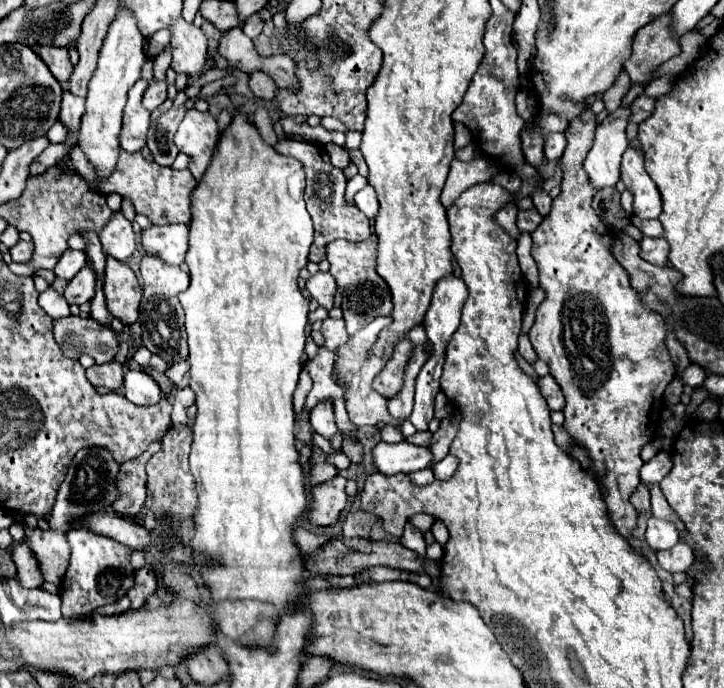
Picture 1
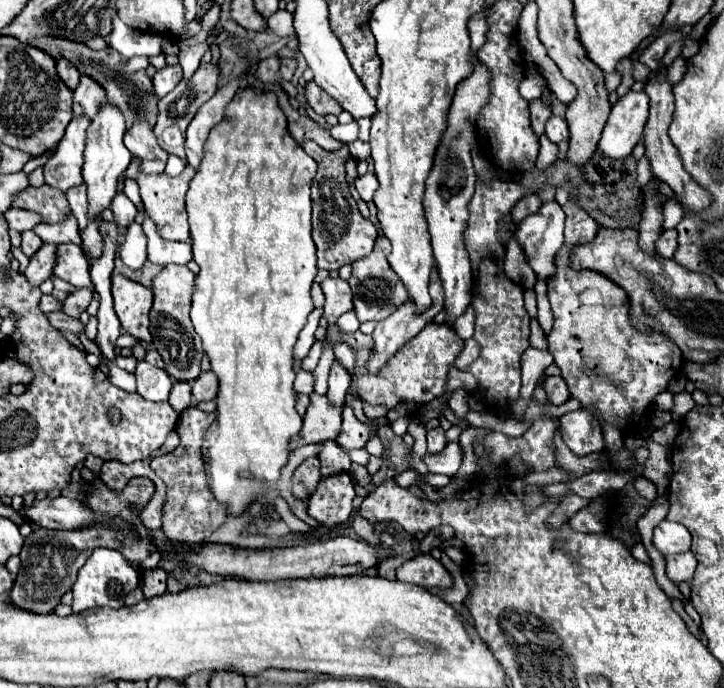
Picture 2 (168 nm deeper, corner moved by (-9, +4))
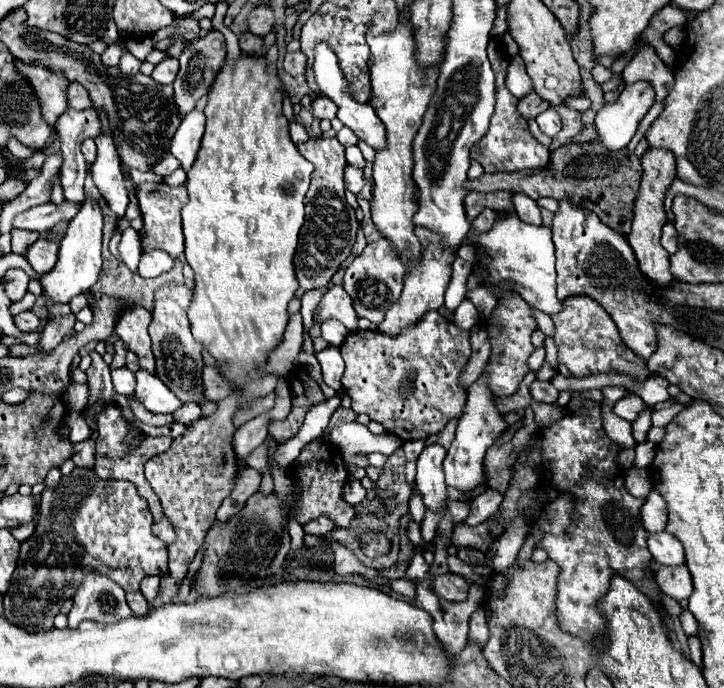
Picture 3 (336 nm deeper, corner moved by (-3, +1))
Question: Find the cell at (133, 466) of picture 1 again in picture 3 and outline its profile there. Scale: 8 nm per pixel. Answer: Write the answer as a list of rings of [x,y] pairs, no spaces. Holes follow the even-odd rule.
[[[111,403],[107,405],[99,417],[97,417],[97,461],[95,461],[95,467],[93,471],[97,473],[97,477],[101,479],[123,479],[123,481],[131,481],[137,485],[139,493],[149,501],[149,509],[151,509],[151,515],[153,515],[153,535],[157,535],[161,541],[165,543],[173,543],[175,539],[175,533],[171,529],[171,523],[167,521],[167,517],[163,515],[163,509],[161,509],[161,503],[159,497],[155,495],[154,491],[151,491],[151,485],[147,483],[145,475],[143,475],[143,465],[147,463],[149,457],[153,455],[159,455],[163,451],[169,449],[169,445],[172,444],[173,439],[168,436],[147,436],[147,439],[141,441],[139,447],[135,449],[129,449],[123,445],[123,417],[121,417],[121,409],[119,405]]]

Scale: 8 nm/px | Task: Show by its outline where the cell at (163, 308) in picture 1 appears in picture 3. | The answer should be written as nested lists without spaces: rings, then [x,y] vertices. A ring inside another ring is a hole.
[[[165,283],[155,291],[155,307],[153,307],[153,319],[149,325],[149,335],[153,341],[153,355],[157,361],[157,377],[181,399],[181,401],[195,401],[203,403],[203,383],[201,383],[201,373],[203,373],[203,359],[201,351],[203,345],[197,343],[189,331],[189,321],[187,321],[187,309],[193,297],[193,289],[189,289],[183,283]]]

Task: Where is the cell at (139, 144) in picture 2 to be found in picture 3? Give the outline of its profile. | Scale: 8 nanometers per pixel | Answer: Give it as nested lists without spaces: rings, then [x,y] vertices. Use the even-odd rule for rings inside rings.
[[[167,151],[167,153],[163,155],[163,159],[159,159],[159,161],[153,165],[153,169],[151,169],[151,171],[153,171],[155,175],[167,177],[169,173],[173,173],[173,171],[175,171],[175,169],[179,169],[179,167],[181,167],[181,165],[179,165],[179,161],[177,161],[177,159]]]

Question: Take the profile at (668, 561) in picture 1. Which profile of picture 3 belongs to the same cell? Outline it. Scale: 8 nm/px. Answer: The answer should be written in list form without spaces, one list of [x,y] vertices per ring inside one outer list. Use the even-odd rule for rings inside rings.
[[[687,565],[681,567],[659,567],[655,571],[655,581],[659,585],[659,589],[673,597],[673,599],[687,599],[693,591],[693,583],[691,583],[691,573],[687,569]]]

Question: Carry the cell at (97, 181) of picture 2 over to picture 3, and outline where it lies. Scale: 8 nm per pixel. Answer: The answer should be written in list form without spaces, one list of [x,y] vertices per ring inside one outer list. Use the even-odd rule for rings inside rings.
[[[91,195],[85,197],[79,213],[71,219],[63,241],[59,243],[59,261],[53,271],[41,275],[43,293],[59,303],[69,303],[75,295],[89,291],[101,271],[101,231],[103,231],[103,213],[99,201]]]

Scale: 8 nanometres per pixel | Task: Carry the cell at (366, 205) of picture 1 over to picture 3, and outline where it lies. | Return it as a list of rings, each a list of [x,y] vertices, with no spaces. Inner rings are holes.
[[[347,165],[347,167],[345,167],[345,187],[347,187],[351,193],[359,195],[359,191],[363,189],[363,185],[365,185],[363,171],[361,171],[361,169],[355,169],[355,167],[351,167],[351,165]]]

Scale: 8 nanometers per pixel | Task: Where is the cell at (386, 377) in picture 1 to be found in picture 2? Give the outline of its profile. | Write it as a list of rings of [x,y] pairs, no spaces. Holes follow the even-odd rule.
[[[429,322],[415,338],[411,338],[405,346],[401,346],[397,350],[397,354],[391,356],[391,360],[389,360],[391,366],[383,366],[377,374],[371,374],[367,370],[367,362],[373,352],[373,338],[365,336],[363,332],[341,333],[336,323],[327,328],[326,337],[322,341],[314,342],[308,355],[301,362],[301,368],[309,372],[314,371],[321,356],[322,347],[327,344],[327,338],[332,347],[336,340],[344,341],[355,350],[355,386],[357,386],[357,394],[361,396],[361,400],[365,400],[367,404],[373,404],[373,406],[385,406],[389,410],[397,408],[399,404],[407,404],[409,414],[419,412],[423,406],[427,406],[433,400],[443,396],[443,392],[447,388],[449,368],[453,366],[455,358],[463,350],[463,340],[455,334],[455,330],[451,326]]]

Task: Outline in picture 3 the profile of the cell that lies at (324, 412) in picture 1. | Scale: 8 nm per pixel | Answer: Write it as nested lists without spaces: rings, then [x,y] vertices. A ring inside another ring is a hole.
[[[327,347],[323,351],[317,353],[317,359],[321,363],[321,369],[323,369],[323,381],[333,387],[335,391],[341,389],[341,377],[343,377],[343,359],[341,359],[341,353],[339,349],[335,347]]]

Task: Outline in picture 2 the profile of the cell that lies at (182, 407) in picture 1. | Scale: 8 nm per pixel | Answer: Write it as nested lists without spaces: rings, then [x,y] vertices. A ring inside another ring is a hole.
[[[203,372],[195,382],[193,382],[193,404],[199,404],[201,400],[215,400],[219,390],[219,382],[215,372]]]

